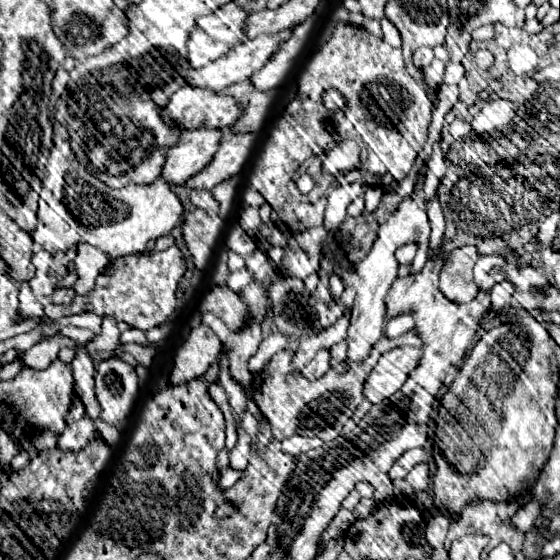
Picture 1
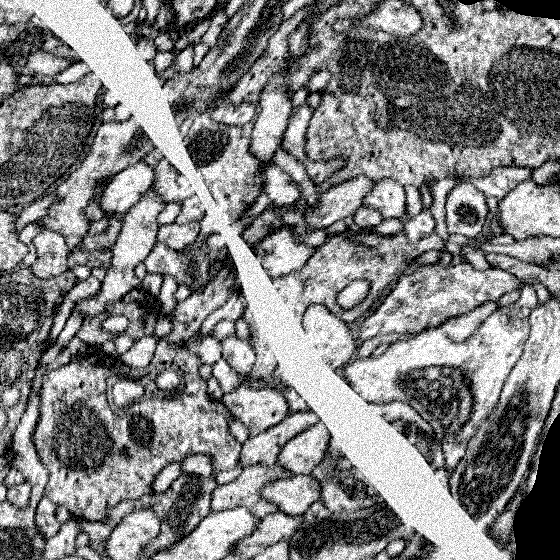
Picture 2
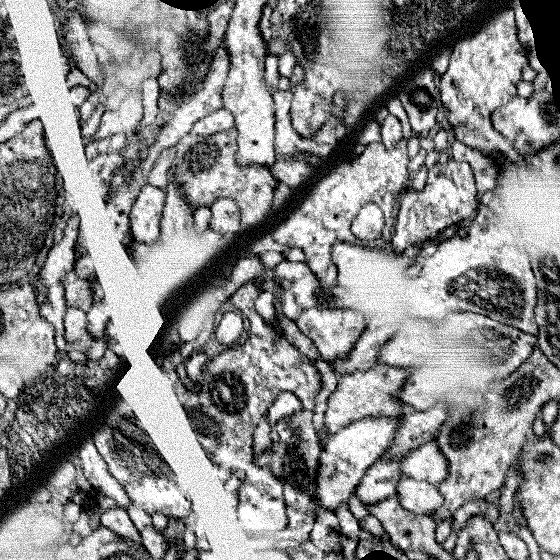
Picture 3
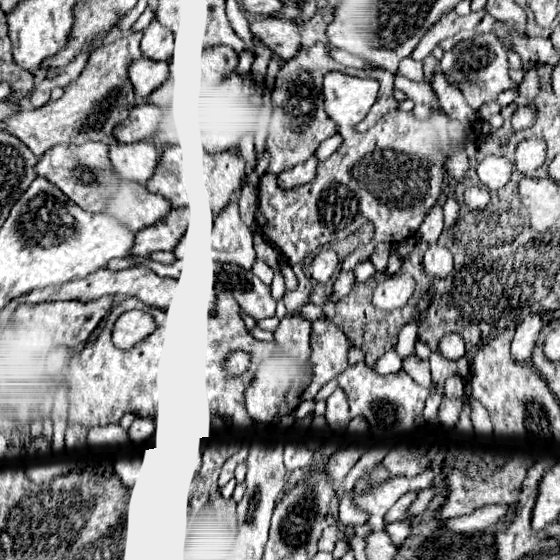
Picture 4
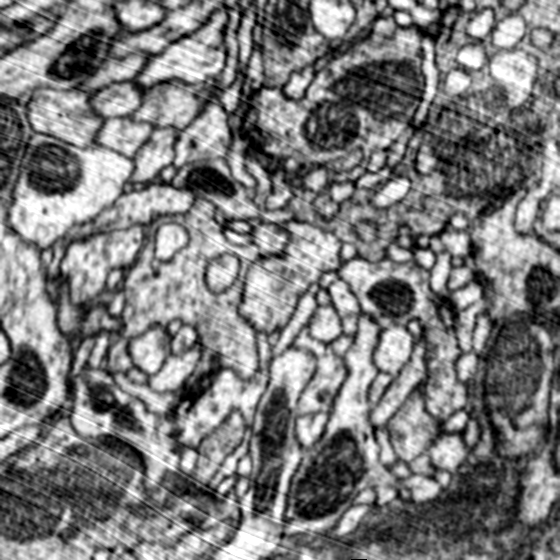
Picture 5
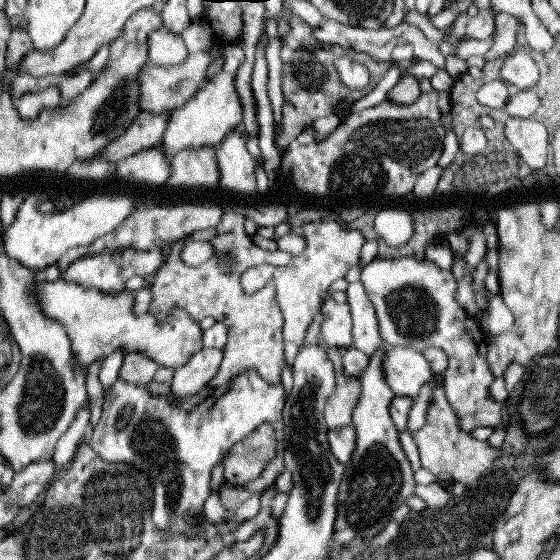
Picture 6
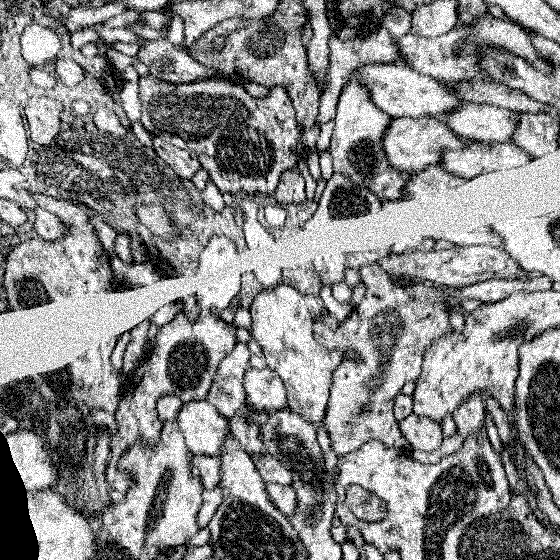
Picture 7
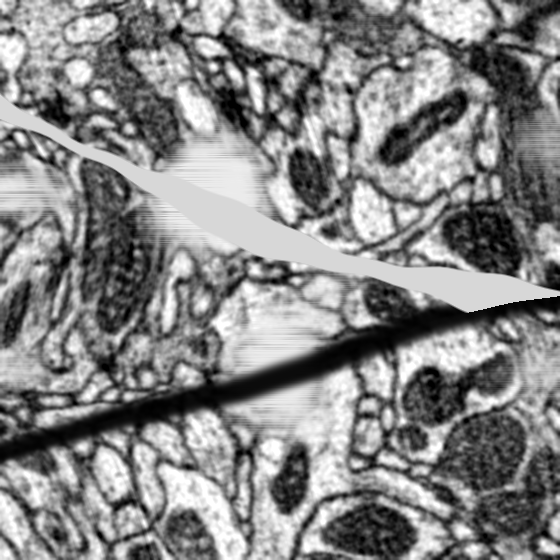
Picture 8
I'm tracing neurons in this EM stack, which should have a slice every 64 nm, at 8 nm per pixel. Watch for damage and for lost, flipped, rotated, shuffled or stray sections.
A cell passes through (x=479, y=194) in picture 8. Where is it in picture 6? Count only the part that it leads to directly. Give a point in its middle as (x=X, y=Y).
(x=436, y=495)

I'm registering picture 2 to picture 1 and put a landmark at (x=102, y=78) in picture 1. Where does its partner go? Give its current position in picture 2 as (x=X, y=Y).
(x=356, y=535)

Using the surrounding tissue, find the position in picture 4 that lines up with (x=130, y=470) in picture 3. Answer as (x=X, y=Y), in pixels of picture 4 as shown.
(x=425, y=158)

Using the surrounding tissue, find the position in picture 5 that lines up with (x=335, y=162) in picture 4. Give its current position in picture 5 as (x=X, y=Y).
(x=325, y=81)

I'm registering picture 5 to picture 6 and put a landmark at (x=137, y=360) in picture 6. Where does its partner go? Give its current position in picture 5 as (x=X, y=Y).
(x=114, y=359)

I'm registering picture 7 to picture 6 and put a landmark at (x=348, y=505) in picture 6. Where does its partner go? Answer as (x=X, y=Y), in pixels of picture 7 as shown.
(x=286, y=555)

